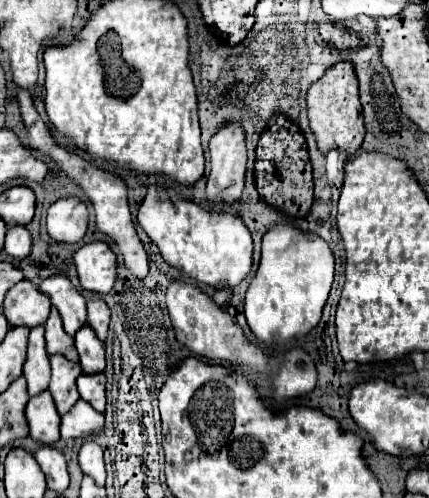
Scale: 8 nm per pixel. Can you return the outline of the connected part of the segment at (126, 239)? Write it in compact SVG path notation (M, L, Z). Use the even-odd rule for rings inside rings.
M18 92L18 106L20 106L20 112L22 112L22 120L24 120L24 126L26 126L26 132L28 132L28 142L30 142L30 148L36 150L38 154L44 154L44 156L50 156L58 166L60 170L76 184L84 190L84 194L90 198L92 206L94 206L94 214L96 214L96 228L102 232L102 234L108 234L116 246L120 248L122 256L124 256L124 266L138 278L138 280L144 280L148 276L148 256L146 256L146 250L132 226L132 216L130 216L130 210L128 210L128 198L126 198L126 184L116 178L114 174L110 172L104 172L96 166L92 166L90 162L86 162L84 158L76 156L76 154L70 154L66 148L58 146L50 132L48 132L48 126L42 122L42 118L38 116L34 104L32 104L32 94L30 92Z

